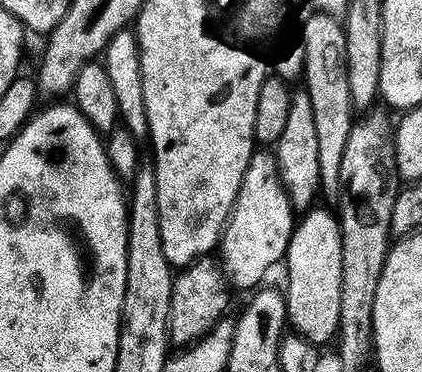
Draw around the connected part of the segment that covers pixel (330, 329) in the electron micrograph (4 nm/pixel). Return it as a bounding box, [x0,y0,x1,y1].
[283,205,343,345]

